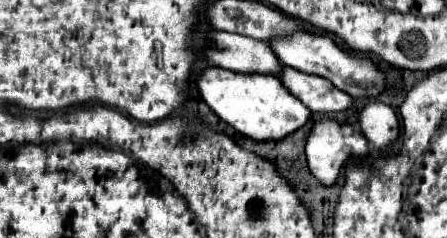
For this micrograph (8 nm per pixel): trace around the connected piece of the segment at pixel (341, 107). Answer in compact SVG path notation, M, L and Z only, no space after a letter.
M284 68L280 78L282 78L284 86L298 100L302 100L306 106L310 106L310 110L314 114L324 114L324 116L338 114L338 112L344 112L354 106L354 100L346 92L336 90L336 86L326 78L302 74L294 68Z

